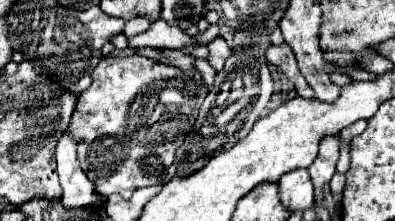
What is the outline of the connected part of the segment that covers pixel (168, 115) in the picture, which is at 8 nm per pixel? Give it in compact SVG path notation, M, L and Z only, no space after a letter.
M139 55L103 57L93 70L91 87L81 93L69 123L69 135L77 143L81 169L93 181L97 193L105 197L119 193L123 199L129 199L139 187L161 185L167 169L175 161L175 149L181 147L195 125L205 95L207 87L199 71L181 73L181 69L173 69L171 65L157 65L153 59Z

